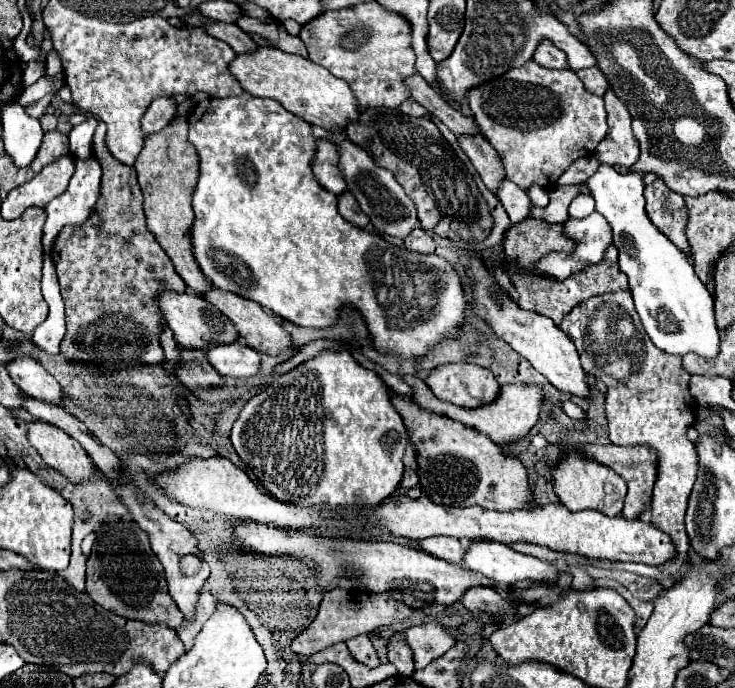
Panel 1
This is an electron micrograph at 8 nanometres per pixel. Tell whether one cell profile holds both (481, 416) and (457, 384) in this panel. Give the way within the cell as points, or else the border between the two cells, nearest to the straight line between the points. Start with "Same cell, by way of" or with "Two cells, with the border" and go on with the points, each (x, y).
Two cells, with the border (425, 381), (426, 385), (428, 385), (438, 399), (465, 408), (482, 407), (482, 405), (493, 403), (500, 394), (501, 384)

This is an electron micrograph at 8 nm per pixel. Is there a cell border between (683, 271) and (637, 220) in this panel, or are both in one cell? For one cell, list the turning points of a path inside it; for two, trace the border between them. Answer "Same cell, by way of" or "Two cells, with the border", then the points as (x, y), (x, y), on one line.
Same cell, by way of (653, 251)

